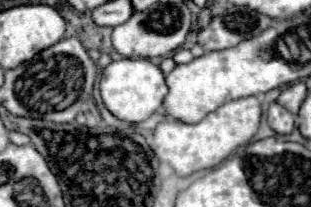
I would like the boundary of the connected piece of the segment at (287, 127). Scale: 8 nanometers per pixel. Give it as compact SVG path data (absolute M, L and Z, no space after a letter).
M272 103L268 109L268 125L280 135L290 135L294 129L294 115L282 109L282 105Z

